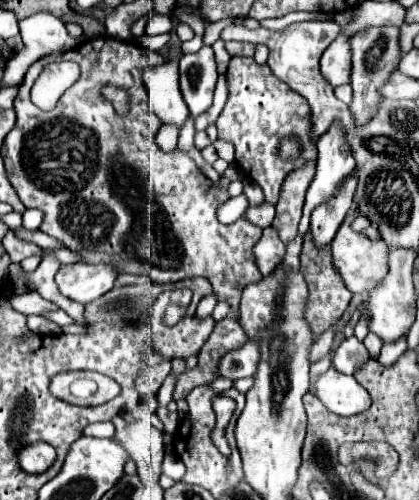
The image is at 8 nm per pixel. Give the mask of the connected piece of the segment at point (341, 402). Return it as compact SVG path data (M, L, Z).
M333 367L319 375L313 383L315 397L335 415L351 417L371 405L369 393L351 375L343 375Z

